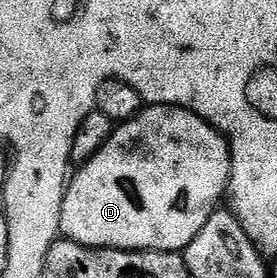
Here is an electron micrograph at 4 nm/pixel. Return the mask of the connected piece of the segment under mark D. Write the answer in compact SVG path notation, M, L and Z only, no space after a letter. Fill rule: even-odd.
M159 105L145 106L133 119L119 124L113 130L112 136L94 153L94 157L79 168L80 171L71 176L64 192L62 201L62 213L60 214L60 235L65 239L81 243L84 247L113 247L115 251L174 251L183 252L185 247L198 237L202 225L221 206L220 198L225 198L228 189L228 178L232 175L232 152L230 144L220 132L208 124L204 119L199 119L194 113L190 113L181 107L161 107Z

